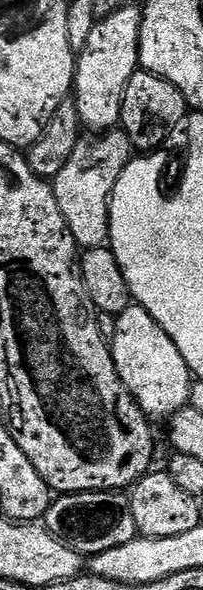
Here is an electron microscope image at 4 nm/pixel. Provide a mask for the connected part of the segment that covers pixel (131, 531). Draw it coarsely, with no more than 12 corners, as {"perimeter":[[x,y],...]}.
{"perimeter":[[59,494],[45,528],[84,556],[139,534],[130,497]]}

